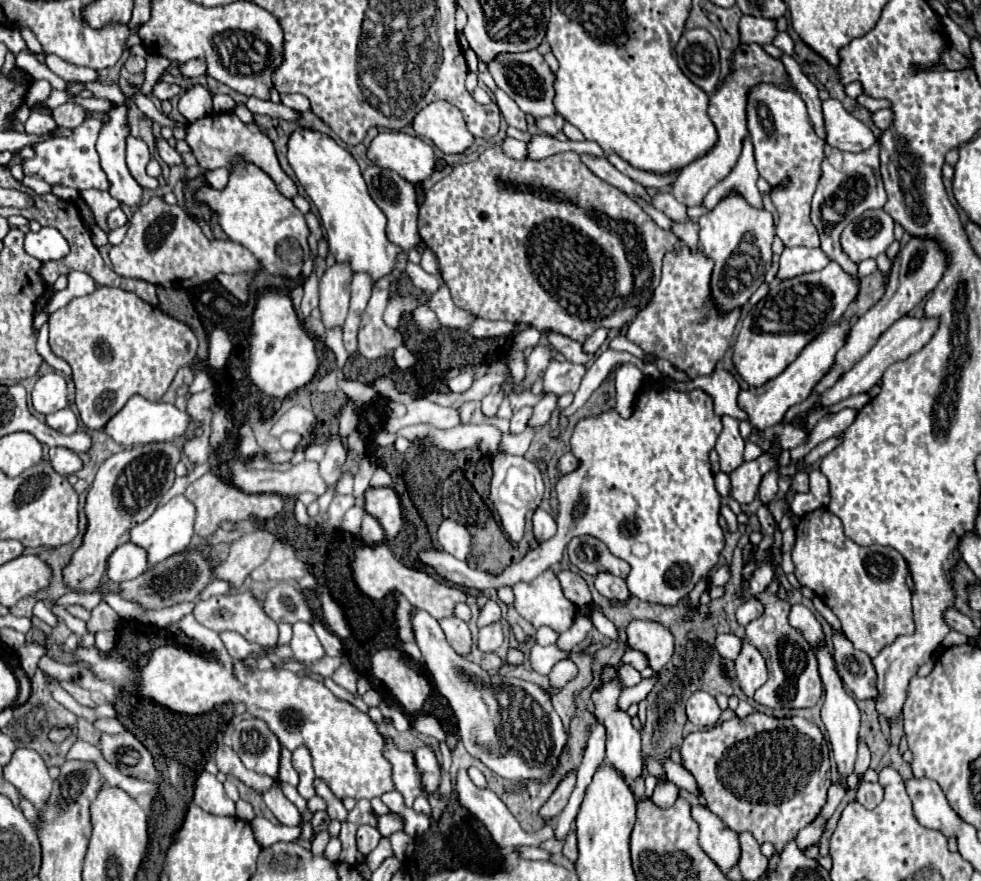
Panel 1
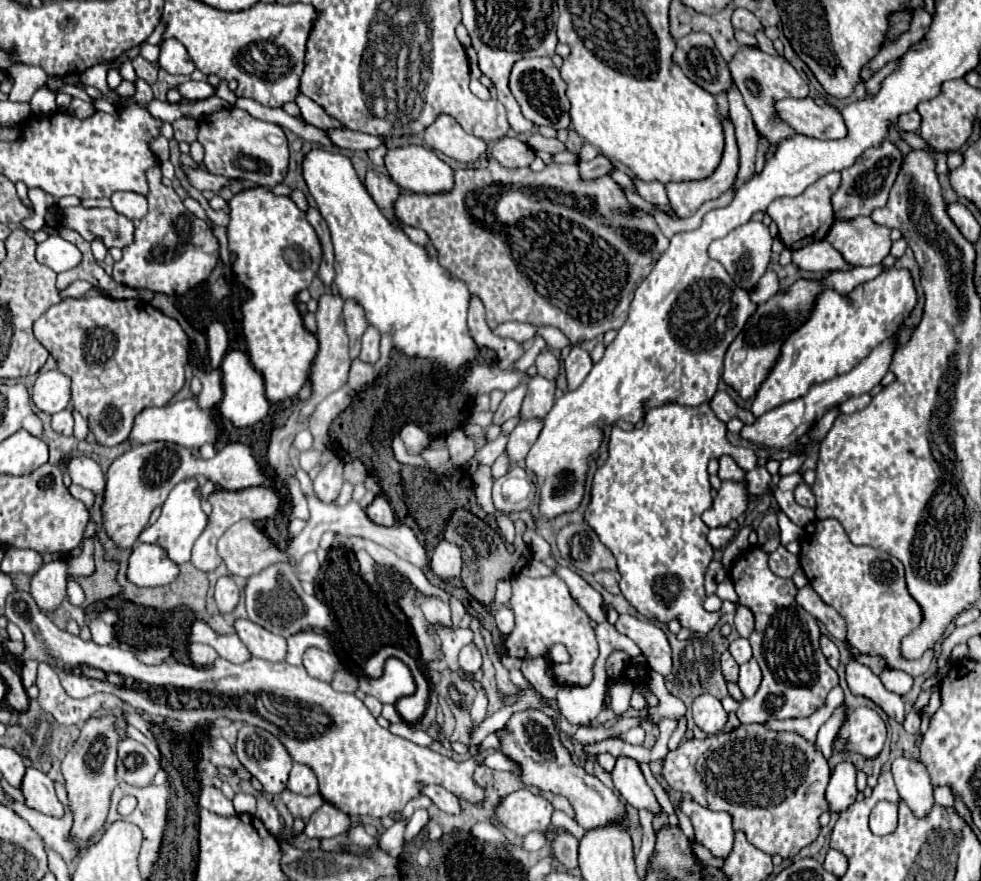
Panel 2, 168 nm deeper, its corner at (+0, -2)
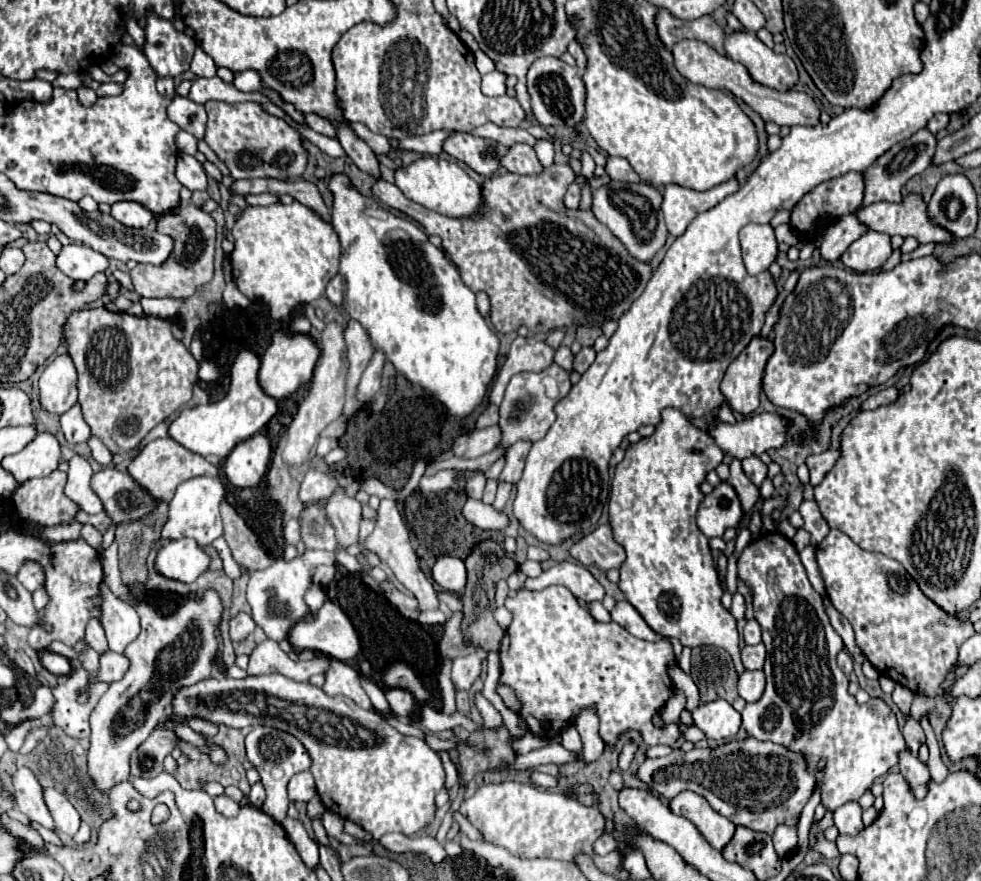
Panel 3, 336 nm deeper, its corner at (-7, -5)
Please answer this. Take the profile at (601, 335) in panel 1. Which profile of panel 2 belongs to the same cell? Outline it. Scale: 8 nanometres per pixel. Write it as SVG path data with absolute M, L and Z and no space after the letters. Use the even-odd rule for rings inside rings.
M574 346L568 358L564 360L564 368L566 368L566 378L568 378L568 388L576 390L576 386L580 386L580 382L584 382L584 378L588 376L588 370L592 370L590 354L584 348Z

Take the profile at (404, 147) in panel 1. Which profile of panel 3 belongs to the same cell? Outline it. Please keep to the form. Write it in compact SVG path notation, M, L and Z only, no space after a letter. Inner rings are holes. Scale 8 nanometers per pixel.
M421 157L409 167L397 169L395 185L403 191L407 199L447 217L467 219L467 217L479 215L483 207L481 187L457 163L445 161L441 157Z

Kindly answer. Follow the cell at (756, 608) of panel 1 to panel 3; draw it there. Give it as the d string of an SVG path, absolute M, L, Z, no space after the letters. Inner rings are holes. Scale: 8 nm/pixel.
M755 619L747 621L747 625L745 625L745 629L743 629L743 639L745 639L747 645L757 645L757 643L761 643L761 627L759 627L759 623L757 623Z

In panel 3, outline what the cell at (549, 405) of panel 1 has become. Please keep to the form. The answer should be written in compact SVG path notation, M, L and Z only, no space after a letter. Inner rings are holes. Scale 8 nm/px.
M517 441L507 451L507 455L505 455L505 467L503 467L497 483L517 483L519 481L529 449L531 449L531 443L529 441Z

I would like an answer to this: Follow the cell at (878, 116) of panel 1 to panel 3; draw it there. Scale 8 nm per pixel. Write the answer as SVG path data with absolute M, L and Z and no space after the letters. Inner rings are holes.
M937 113L937 115L929 121L927 129L929 129L931 133L939 133L939 131L947 129L947 125L949 125L949 115L947 115L947 113Z

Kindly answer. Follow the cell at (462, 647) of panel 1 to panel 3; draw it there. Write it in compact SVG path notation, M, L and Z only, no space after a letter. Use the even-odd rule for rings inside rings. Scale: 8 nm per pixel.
M383 499L383 501L381 501L381 507L379 507L379 511L377 511L377 525L375 525L373 533L365 539L365 549L371 551L371 553L375 553L383 563L387 563L387 565L391 567L391 571L395 573L395 577L415 595L415 599L419 601L419 609L421 609L421 611L437 609L437 607L439 607L437 591L435 591L435 587L431 585L431 581L423 575L423 571L419 569L417 555L415 555L413 545L411 545L409 529L405 527L405 523L403 523L403 519L401 519L395 501L389 501L389 499Z

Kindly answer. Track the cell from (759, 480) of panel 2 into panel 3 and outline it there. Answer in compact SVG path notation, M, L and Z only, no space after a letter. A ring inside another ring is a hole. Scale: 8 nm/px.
M749 457L747 461L741 461L741 467L745 471L745 475L759 487L763 483L763 479L767 477L767 465L759 459L759 457Z

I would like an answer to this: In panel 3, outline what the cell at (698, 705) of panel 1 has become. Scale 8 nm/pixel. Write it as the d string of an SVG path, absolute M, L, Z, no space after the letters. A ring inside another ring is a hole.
M711 701L693 711L695 725L707 739L735 737L741 727L741 715L727 701Z

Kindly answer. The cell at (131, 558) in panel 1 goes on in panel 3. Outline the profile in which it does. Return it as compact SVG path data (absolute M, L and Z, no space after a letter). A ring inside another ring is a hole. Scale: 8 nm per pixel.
M179 539L161 547L155 567L169 579L193 583L201 573L209 569L209 563L209 553L197 541Z

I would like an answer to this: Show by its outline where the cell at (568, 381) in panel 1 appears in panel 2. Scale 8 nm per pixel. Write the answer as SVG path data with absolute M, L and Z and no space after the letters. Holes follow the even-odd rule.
M544 350L538 354L536 358L536 366L538 366L538 374L548 378L548 380L556 380L558 378L558 372L560 372L560 362L558 358L550 352L550 350Z

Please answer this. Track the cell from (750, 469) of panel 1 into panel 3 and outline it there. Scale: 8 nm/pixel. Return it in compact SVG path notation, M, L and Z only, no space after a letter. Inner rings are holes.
M719 483L699 505L697 527L705 537L723 537L723 531L735 527L741 521L743 511L739 509L739 497L727 483Z

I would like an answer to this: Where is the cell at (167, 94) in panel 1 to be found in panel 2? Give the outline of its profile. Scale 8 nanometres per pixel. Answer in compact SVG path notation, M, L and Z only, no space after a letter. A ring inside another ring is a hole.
M188 80L188 82L184 82L184 84L178 84L178 86L174 86L180 94L182 94L182 98L186 98L186 100L204 100L204 98L210 98L214 92L216 92L216 88L214 86L210 86L208 82L194 82L194 80Z

